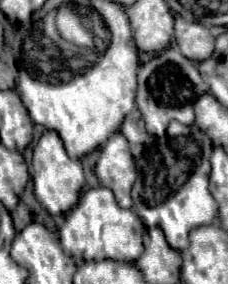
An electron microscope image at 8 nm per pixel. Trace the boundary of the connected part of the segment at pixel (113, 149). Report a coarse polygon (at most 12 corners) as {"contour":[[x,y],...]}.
{"contour":[[121,133],[101,149],[95,173],[131,207],[137,177],[129,143]]}

